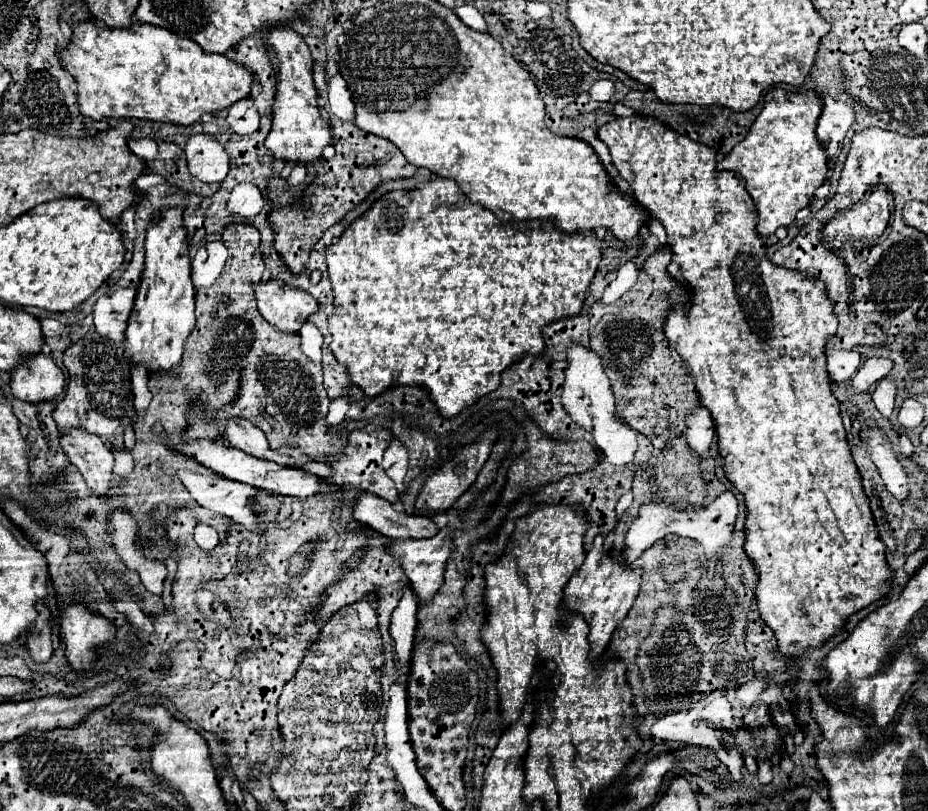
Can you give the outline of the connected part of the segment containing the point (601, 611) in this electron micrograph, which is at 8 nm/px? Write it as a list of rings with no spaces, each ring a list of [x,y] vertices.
[[[597,536],[593,542],[593,548],[587,552],[585,562],[581,568],[571,576],[569,584],[563,590],[563,608],[569,614],[579,614],[589,624],[589,658],[597,660],[603,650],[607,648],[613,630],[617,624],[627,616],[629,608],[633,606],[633,600],[639,592],[643,570],[629,568],[623,560],[613,560],[609,554],[603,556],[603,536]]]

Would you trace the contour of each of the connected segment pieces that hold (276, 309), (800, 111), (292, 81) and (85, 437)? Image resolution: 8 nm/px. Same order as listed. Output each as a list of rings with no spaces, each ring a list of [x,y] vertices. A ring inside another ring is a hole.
[[[281,280],[253,284],[259,314],[279,330],[299,332],[301,324],[317,310],[317,300]]]
[[[774,88],[765,96],[763,112],[753,122],[747,138],[719,162],[719,168],[729,168],[743,176],[745,188],[759,212],[757,232],[761,236],[789,226],[795,214],[811,202],[815,190],[827,178],[825,148],[821,148],[815,134],[821,108],[823,100],[815,90],[786,92]]]
[[[275,26],[275,28],[267,30],[263,34],[263,40],[267,46],[267,58],[271,60],[271,64],[277,64],[277,68],[275,68],[277,92],[275,92],[275,102],[273,102],[273,126],[271,126],[271,132],[265,140],[265,146],[273,152],[275,158],[283,158],[283,160],[293,162],[293,164],[297,164],[297,162],[311,164],[321,156],[323,148],[327,144],[331,144],[331,126],[329,126],[329,120],[321,116],[321,108],[317,102],[319,94],[317,94],[315,84],[313,84],[313,58],[311,58],[309,46],[289,26]]]
[[[71,428],[61,434],[61,448],[69,462],[79,468],[87,486],[93,488],[95,494],[107,494],[113,468],[113,452],[103,442],[103,438],[83,428]]]

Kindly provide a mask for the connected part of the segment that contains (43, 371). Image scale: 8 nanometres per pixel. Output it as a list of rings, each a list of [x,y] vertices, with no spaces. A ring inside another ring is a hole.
[[[37,354],[11,372],[13,396],[27,402],[43,402],[63,392],[65,376],[51,356]]]

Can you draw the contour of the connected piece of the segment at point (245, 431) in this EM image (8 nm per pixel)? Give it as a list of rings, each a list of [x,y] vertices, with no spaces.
[[[231,416],[225,422],[225,432],[223,438],[233,446],[239,448],[251,456],[263,456],[263,452],[269,450],[267,438],[265,434],[251,422],[239,418],[239,416]]]

